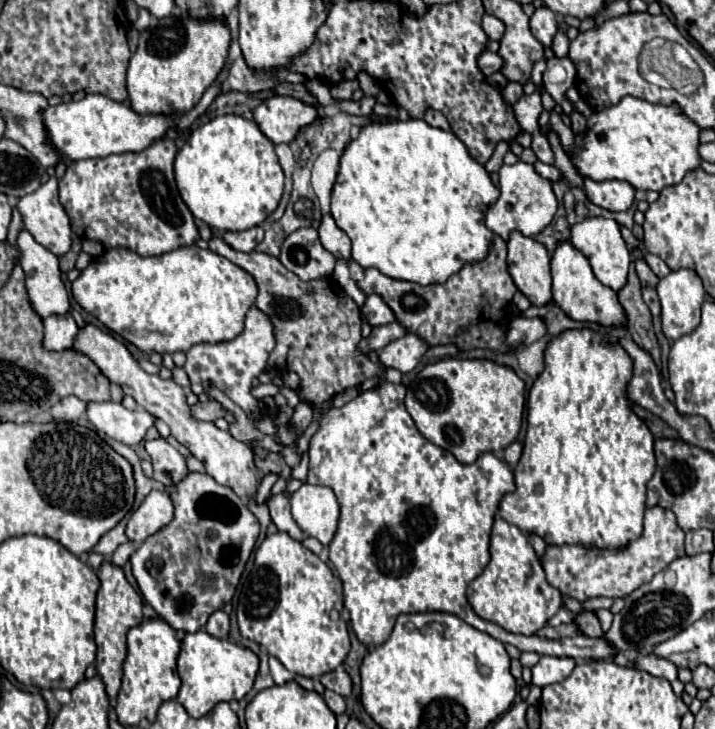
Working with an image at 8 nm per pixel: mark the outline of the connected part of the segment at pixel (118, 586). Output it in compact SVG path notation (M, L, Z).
M104 562L98 570L100 590L96 596L96 622L94 622L94 640L98 646L96 652L96 672L106 686L106 694L110 700L118 696L120 678L122 678L122 662L126 658L126 632L142 622L142 598L126 580L122 568Z

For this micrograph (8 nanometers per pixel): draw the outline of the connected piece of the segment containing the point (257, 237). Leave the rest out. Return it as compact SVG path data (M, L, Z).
M260 226L242 230L242 232L224 232L224 240L234 250L240 250L240 252L252 252L258 246L258 242L262 242L262 238L264 238L264 230Z

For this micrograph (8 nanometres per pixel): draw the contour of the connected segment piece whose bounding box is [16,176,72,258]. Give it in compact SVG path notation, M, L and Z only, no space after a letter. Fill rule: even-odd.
M52 176L36 192L18 200L18 210L24 216L26 230L38 244L48 248L58 258L72 246L72 228L66 210L58 198L58 180Z

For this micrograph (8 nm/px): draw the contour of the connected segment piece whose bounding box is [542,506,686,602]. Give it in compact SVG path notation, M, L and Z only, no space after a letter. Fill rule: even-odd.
M660 506L648 508L644 516L644 534L630 542L624 550L586 550L584 546L548 546L544 556L544 572L548 582L562 594L584 602L594 596L624 598L638 586L652 580L654 574L664 570L674 558L684 556L684 532L674 514Z

